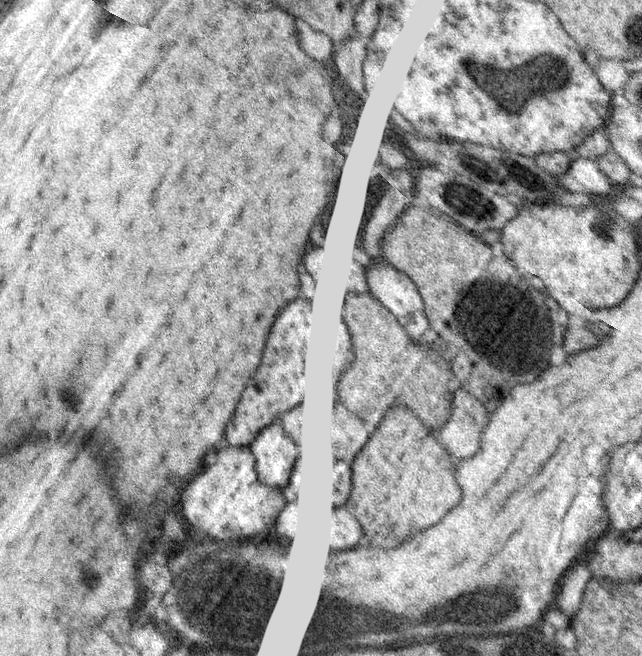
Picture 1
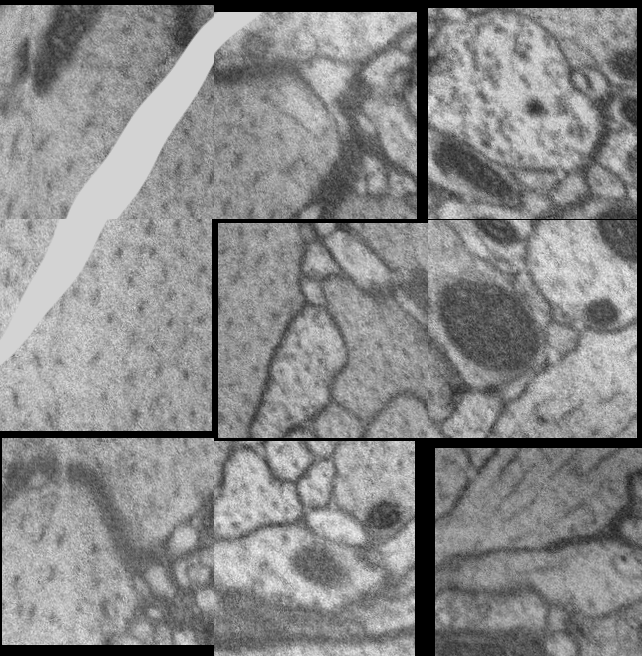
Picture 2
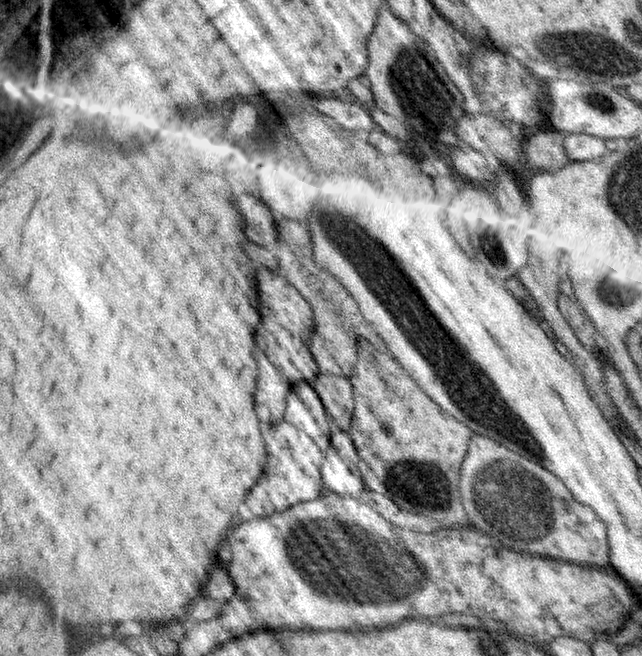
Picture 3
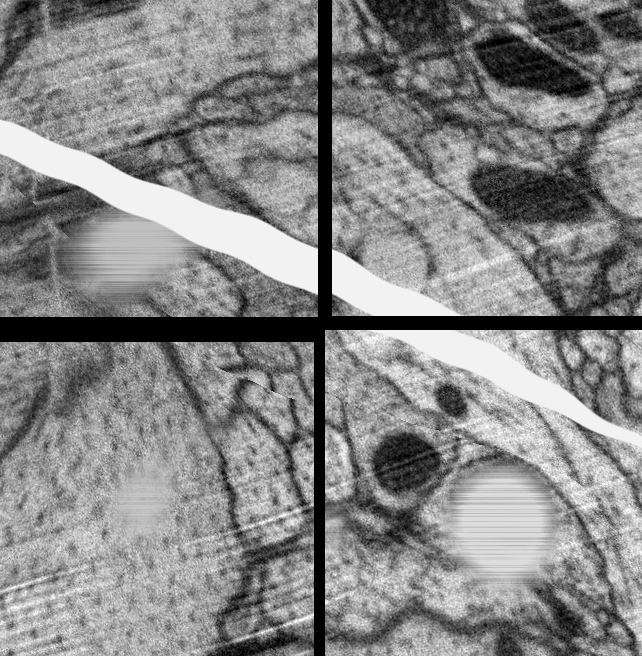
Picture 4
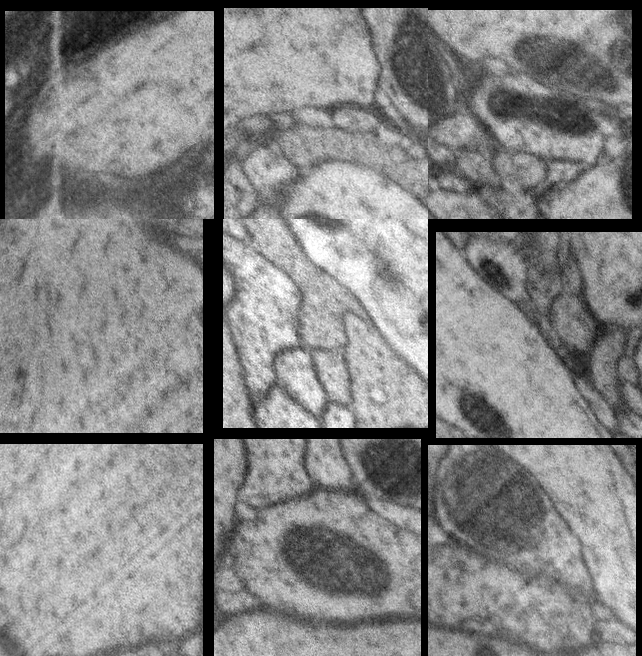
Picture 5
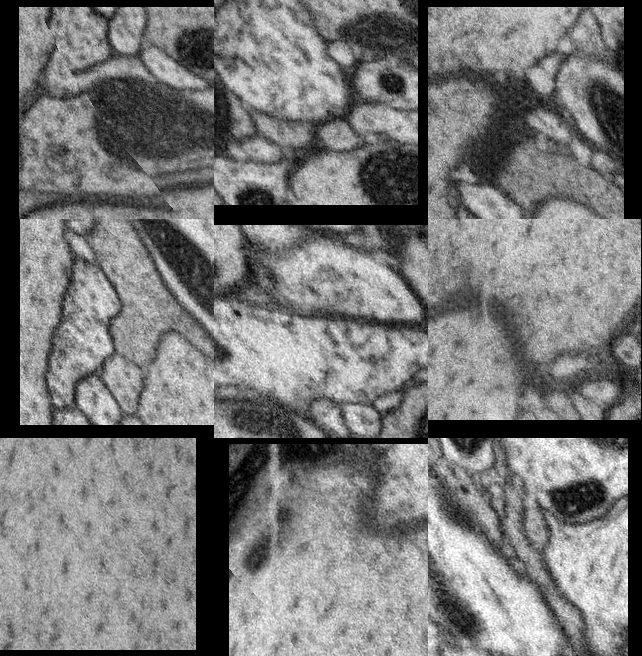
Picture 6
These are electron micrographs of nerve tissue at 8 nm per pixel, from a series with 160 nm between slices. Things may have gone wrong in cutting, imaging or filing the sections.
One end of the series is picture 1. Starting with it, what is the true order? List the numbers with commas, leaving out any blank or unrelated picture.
1, 2, 6, 3, 5, 4

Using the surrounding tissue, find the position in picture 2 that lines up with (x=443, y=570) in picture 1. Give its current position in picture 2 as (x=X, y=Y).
(x=407, y=568)

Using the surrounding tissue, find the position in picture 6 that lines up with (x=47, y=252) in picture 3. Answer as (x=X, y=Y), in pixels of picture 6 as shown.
(x=28, y=469)

